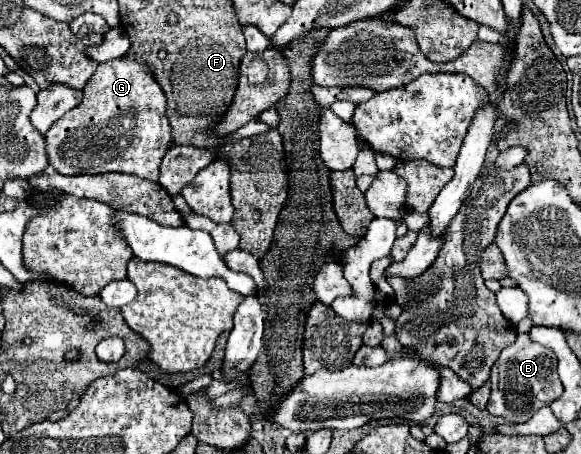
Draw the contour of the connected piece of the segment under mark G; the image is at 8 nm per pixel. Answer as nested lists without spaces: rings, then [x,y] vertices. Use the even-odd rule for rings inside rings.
[[[133,58],[99,64],[83,88],[83,100],[45,134],[49,164],[63,176],[129,172],[157,182],[159,164],[171,146],[165,94],[153,74]]]

